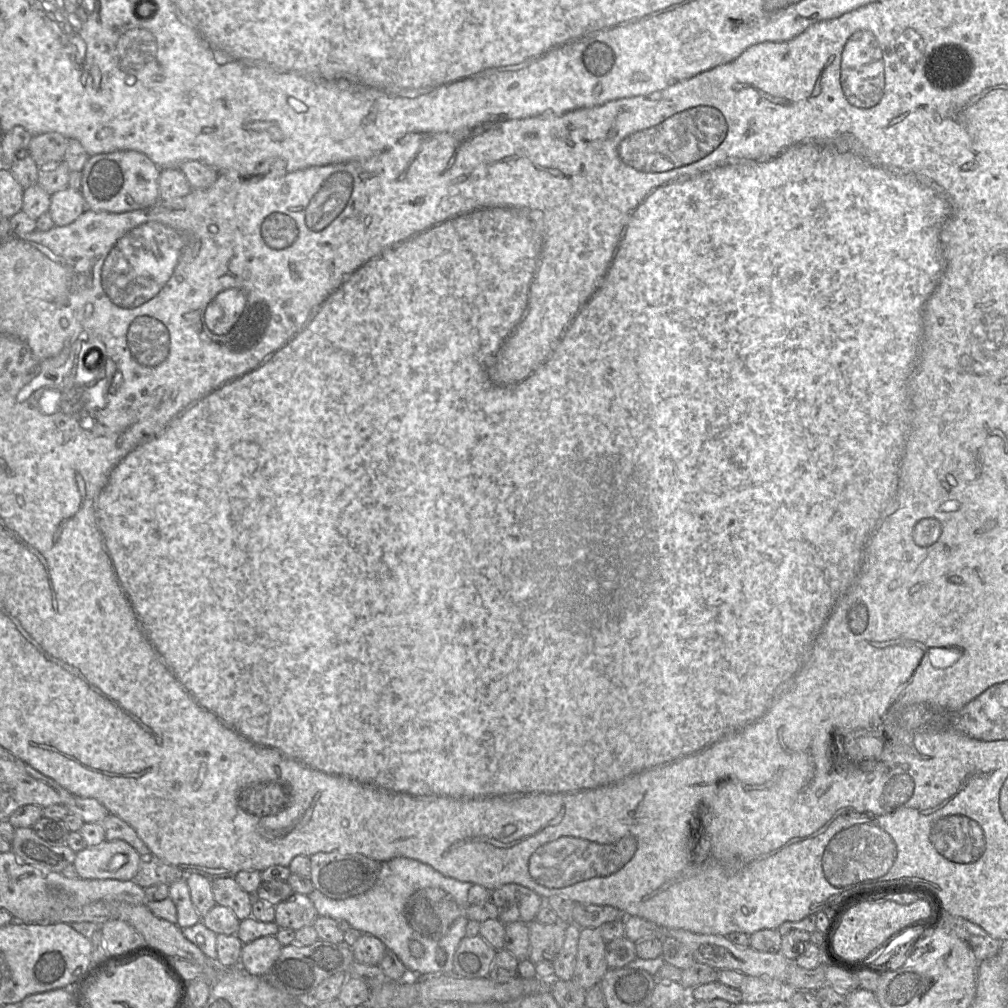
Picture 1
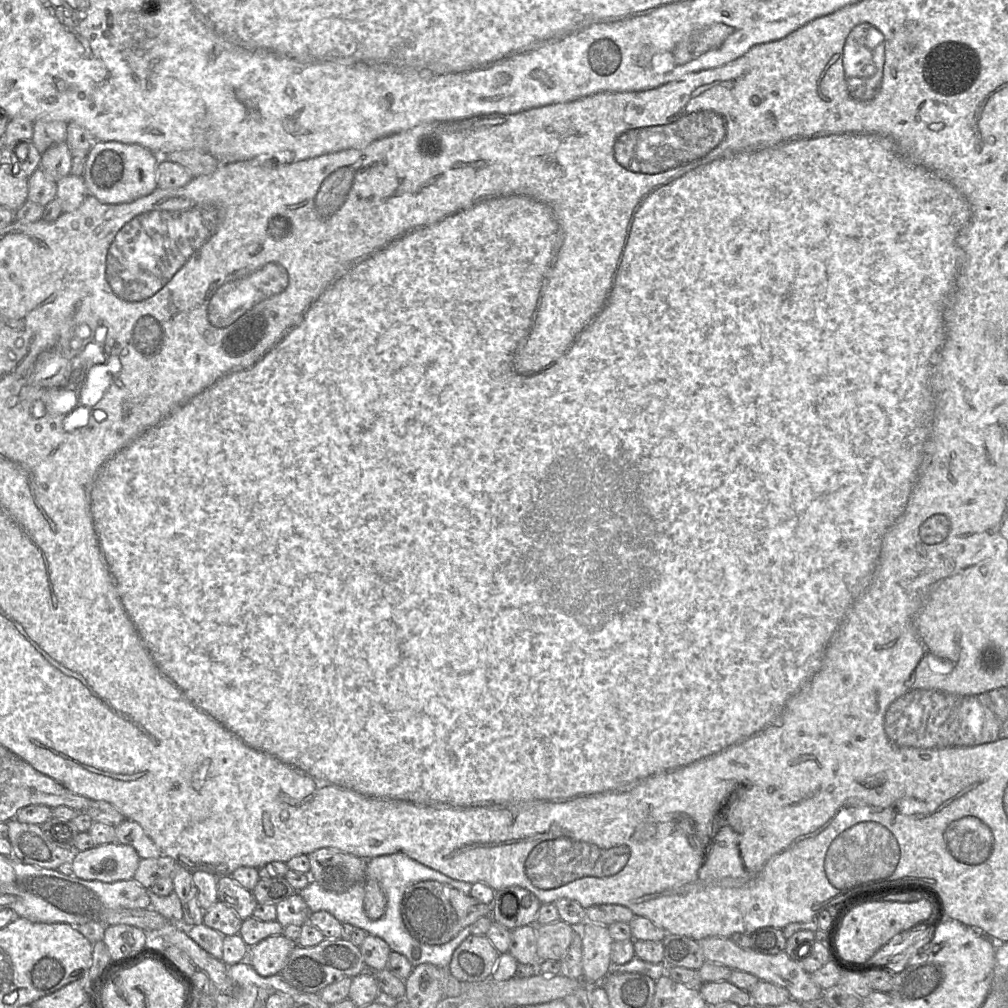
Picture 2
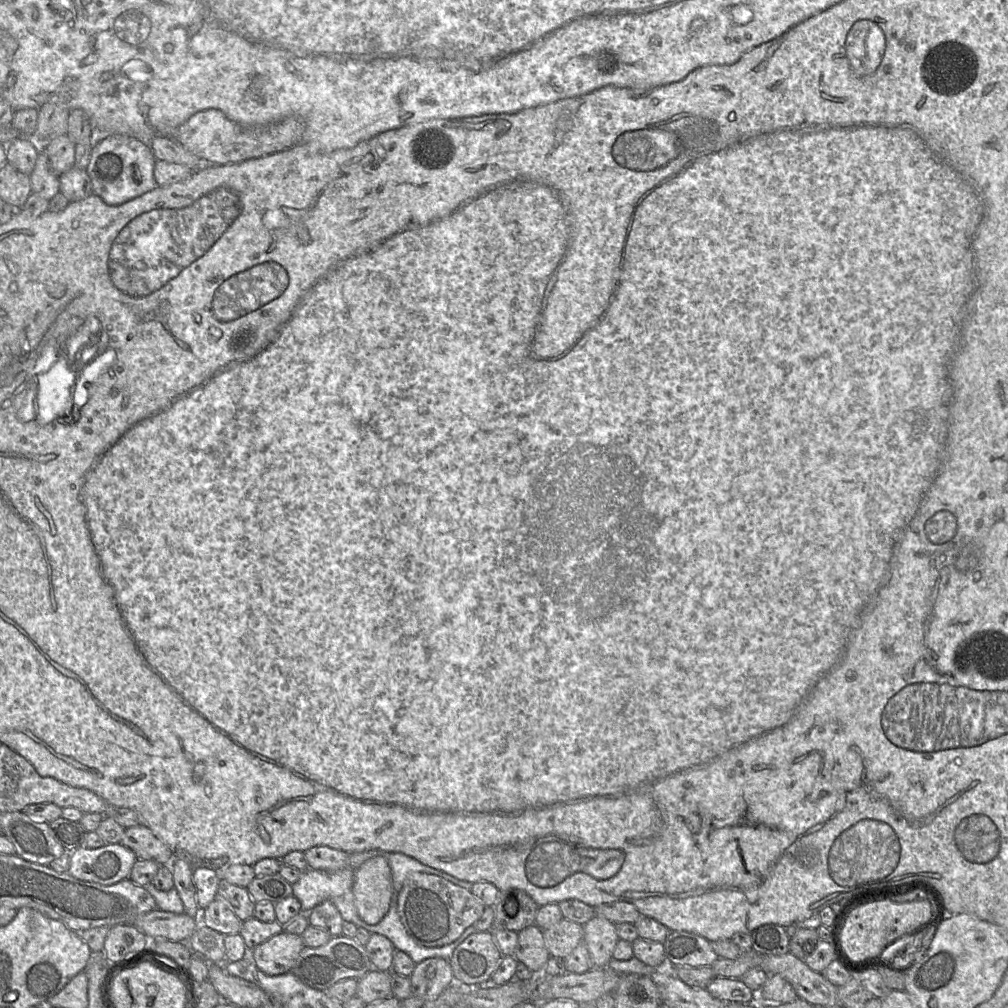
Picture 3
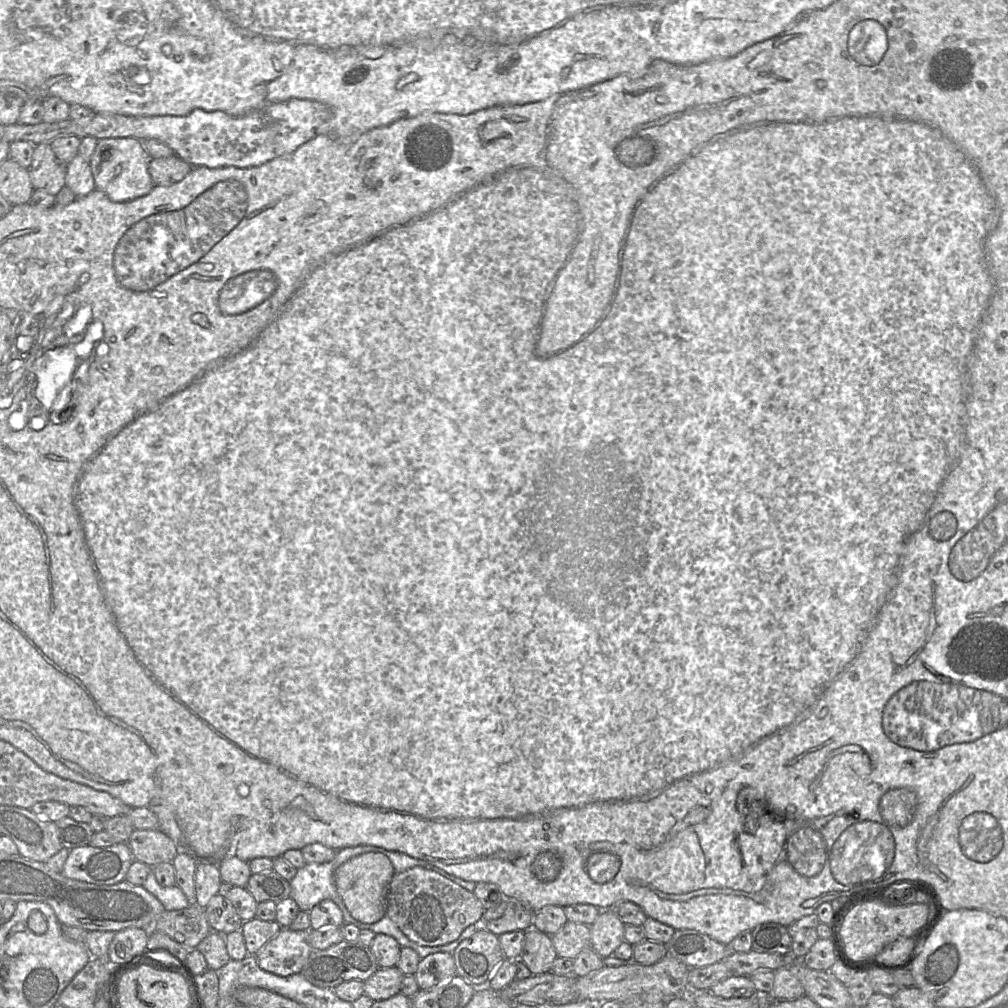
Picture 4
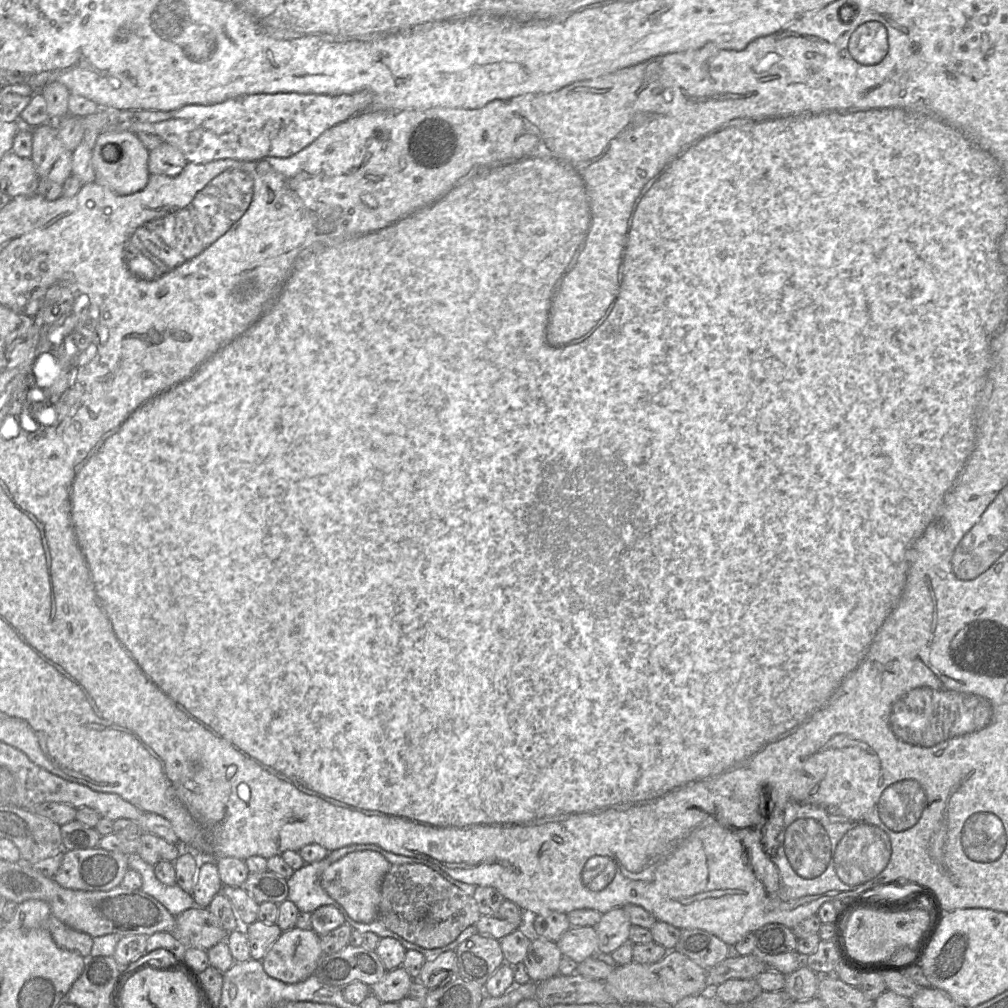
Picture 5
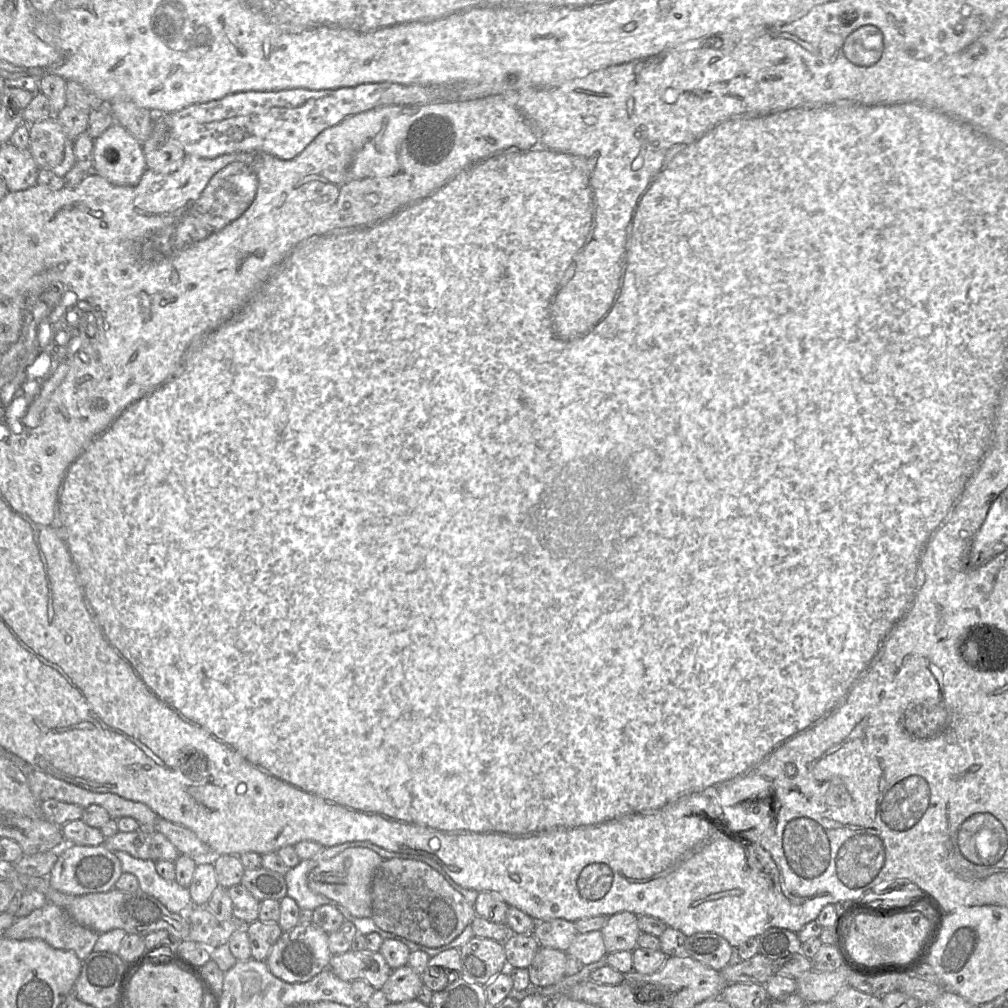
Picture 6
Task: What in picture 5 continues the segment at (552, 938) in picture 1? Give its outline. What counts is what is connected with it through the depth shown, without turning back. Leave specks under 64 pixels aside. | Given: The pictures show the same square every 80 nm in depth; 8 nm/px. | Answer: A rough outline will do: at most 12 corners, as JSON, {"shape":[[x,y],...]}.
{"shape":[[571,926],[558,940],[580,964],[599,952],[594,927]]}

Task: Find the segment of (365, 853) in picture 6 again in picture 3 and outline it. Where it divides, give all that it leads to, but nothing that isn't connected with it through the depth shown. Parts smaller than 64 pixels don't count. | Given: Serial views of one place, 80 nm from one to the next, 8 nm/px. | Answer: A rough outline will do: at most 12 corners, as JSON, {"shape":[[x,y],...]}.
{"shape":[[372,857],[355,871],[359,917],[378,924],[392,902],[391,868]]}

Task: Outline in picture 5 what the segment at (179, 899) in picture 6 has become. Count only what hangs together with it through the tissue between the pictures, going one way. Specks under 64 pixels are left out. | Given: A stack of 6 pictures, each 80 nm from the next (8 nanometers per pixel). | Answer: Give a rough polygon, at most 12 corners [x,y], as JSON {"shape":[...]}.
{"shape":[[128,856],[128,868],[142,878],[141,890],[174,917],[195,906],[178,884],[160,882],[154,866]]}

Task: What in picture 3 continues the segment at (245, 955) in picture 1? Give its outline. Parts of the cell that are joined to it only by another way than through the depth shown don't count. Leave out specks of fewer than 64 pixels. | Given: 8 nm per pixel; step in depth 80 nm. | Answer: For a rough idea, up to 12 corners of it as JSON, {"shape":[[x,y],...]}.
{"shape":[[283,930],[249,950],[261,972],[292,970],[301,936]]}

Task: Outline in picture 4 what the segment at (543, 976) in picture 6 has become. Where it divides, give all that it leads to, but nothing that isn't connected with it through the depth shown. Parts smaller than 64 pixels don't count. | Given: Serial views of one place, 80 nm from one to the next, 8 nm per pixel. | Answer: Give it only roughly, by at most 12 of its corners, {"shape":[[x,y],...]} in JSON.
{"shape":[[525,932],[519,959],[532,975],[550,972],[557,957],[551,936]]}

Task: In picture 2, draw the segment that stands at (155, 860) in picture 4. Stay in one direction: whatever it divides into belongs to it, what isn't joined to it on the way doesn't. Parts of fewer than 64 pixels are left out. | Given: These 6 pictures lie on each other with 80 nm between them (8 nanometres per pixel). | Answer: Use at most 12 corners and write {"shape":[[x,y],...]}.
{"shape":[[123,820],[115,826],[116,843],[132,846],[141,859],[160,850],[141,825]]}

